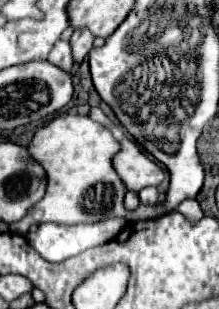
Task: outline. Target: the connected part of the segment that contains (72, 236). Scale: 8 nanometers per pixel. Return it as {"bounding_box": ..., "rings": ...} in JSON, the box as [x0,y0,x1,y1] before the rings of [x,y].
{"bounding_box":[30,218,126,262],"rings":[[[124,218],[100,220],[96,224],[40,224],[30,236],[32,248],[48,262],[64,262],[80,252],[112,240],[126,226]]]}

